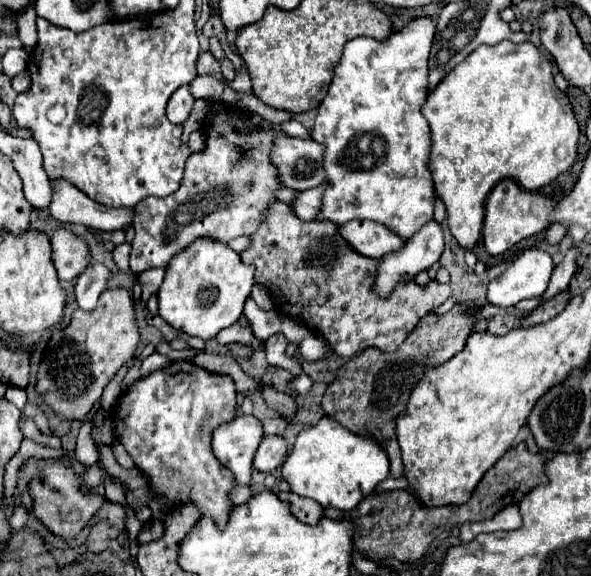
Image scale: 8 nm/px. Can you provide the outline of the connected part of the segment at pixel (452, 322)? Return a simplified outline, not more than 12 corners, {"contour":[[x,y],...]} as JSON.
{"contour":[[482,308],[428,314],[394,352],[338,370],[322,410],[372,434],[402,476],[396,418],[426,368],[464,350]]}

